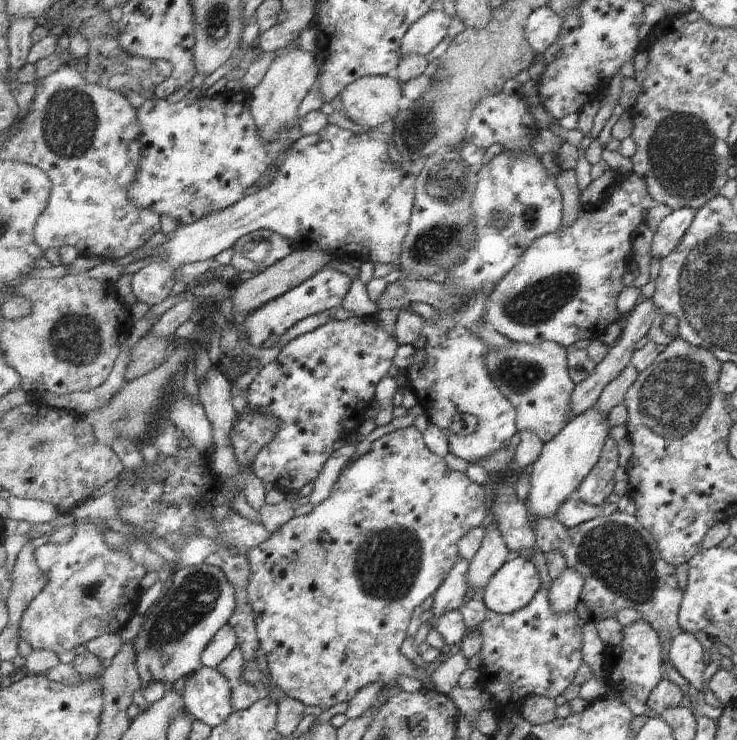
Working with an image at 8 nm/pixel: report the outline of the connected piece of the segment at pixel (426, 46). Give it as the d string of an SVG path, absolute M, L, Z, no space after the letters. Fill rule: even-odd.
M433 9L429 11L421 20L418 20L403 35L400 42L400 56L404 59L407 55L431 54L447 36L451 24L451 17L447 16L443 10Z

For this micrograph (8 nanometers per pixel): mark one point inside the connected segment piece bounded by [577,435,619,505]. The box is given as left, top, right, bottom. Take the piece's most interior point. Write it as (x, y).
(600, 482)

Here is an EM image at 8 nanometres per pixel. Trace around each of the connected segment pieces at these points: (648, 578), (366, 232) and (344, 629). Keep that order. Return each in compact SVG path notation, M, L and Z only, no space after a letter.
M619 510L608 516L601 515L572 529L567 528L556 517L537 518L533 521L533 526L540 552L546 554L561 551L568 560L568 568L584 576L584 589L576 612L585 624L617 618L621 610L634 609L645 616L645 621L658 631L661 638L663 634L667 634L670 640L676 638L675 632L680 628L678 617L686 590L681 590L679 586L677 566L672 566L663 558L655 535L651 534L635 515Z
M328 124L321 133L316 135L305 135L301 137L292 146L290 153L284 160L284 163L279 169L278 175L272 180L270 185L260 188L256 193L246 196L243 200L240 200L237 204L230 206L229 208L215 211L214 213L208 214L195 222L188 225L178 226L177 232L175 232L173 238L161 246L159 246L151 256L154 260L158 260L158 256L164 256L168 258L168 263L174 264L176 267L179 264L187 264L189 262L199 262L199 260L209 260L209 258L215 258L217 254L221 254L223 250L231 248L241 236L249 234L249 232L255 232L255 230L261 230L266 228L279 234L285 235L293 245L294 250L299 249L315 249L324 250L337 260L344 259L346 256L352 256L357 260L357 264L360 262L399 262L402 253L402 246L405 237L408 235L410 229L410 218L414 209L416 201L416 182L417 176L408 174L406 170L408 162L395 163L389 158L389 145L387 144L384 137L381 137L373 130L366 132L355 133L352 131L346 131L343 128L337 127L337 125Z
M414 425L387 433L375 439L369 451L359 455L343 469L335 483L333 494L323 504L314 507L307 515L290 520L277 532L272 533L268 541L249 551L252 573L248 597L257 617L261 649L270 668L270 678L282 688L287 697L300 700L307 706L319 706L325 710L335 704L349 702L361 688L365 688L371 682L380 680L385 687L391 687L395 678L401 674L421 681L422 688L435 689L435 686L429 683L431 678L419 676L417 666L413 666L413 662L401 654L401 646L407 638L411 618L415 616L413 610L421 606L429 596L435 596L437 589L450 576L455 563L460 559L459 545L462 538L473 529L485 526L490 519L490 495L487 486L475 482L465 470L449 468L445 461L441 455L435 454L435 451L427 446L424 433L419 432Z

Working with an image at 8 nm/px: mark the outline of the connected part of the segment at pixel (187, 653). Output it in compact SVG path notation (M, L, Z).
M207 562L177 568L172 573L172 585L149 609L134 640L136 665L142 681L170 687L179 678L193 675L203 665L202 656L207 646L231 620L236 606L235 587L220 568Z

